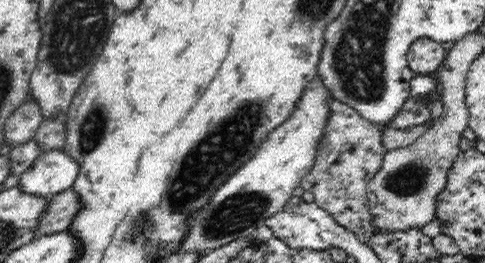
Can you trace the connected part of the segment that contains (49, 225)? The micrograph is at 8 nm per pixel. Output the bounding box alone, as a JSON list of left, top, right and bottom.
[38,187,82,235]

